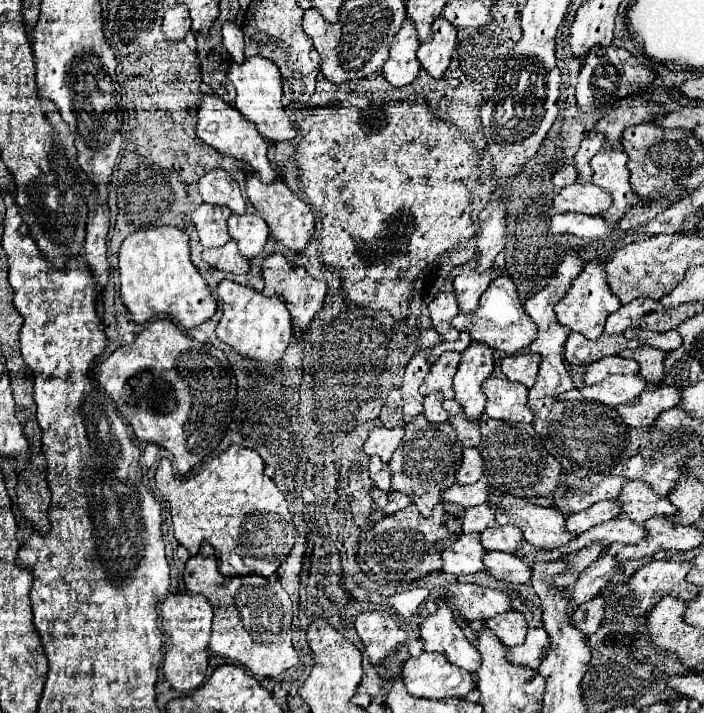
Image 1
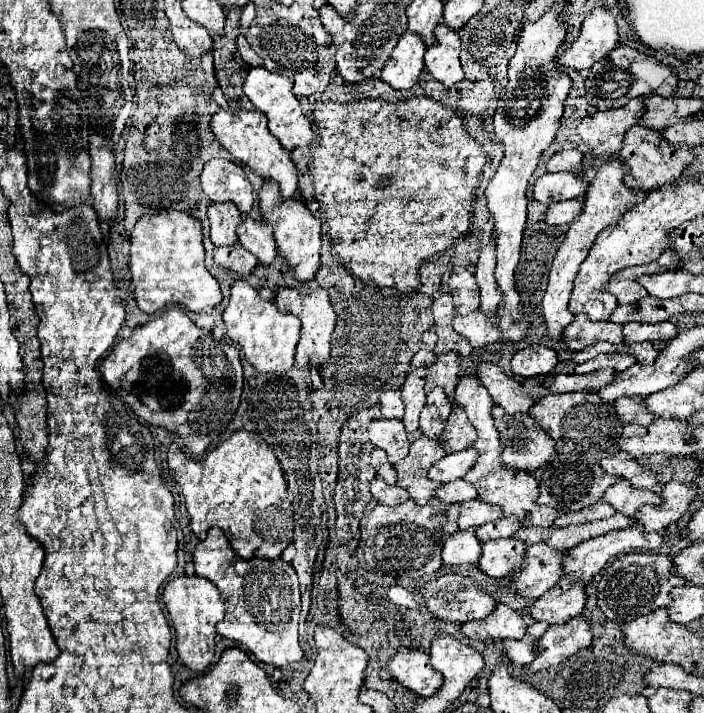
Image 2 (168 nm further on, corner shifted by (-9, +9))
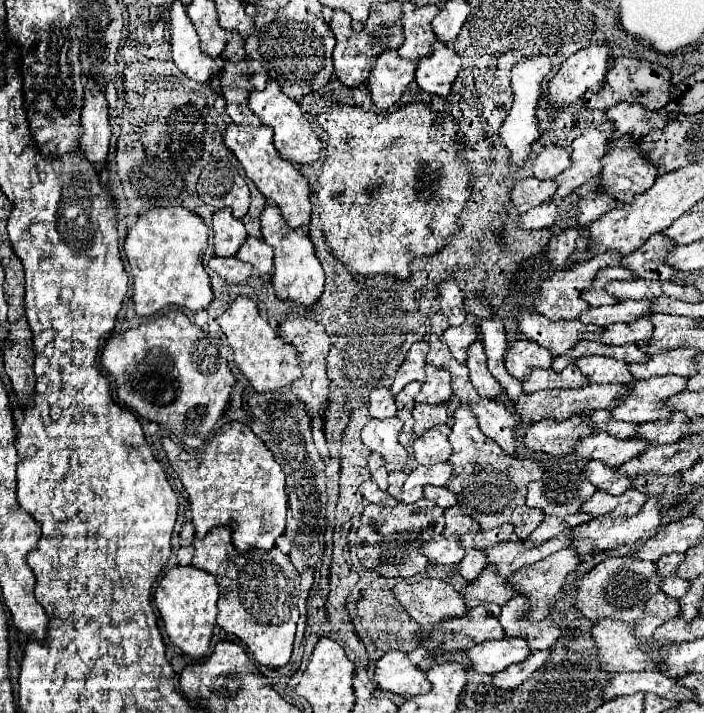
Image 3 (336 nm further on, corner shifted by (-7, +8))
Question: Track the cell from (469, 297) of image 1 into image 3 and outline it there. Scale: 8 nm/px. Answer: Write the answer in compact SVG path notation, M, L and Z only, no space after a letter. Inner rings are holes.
M443 281L439 283L441 293L441 311L449 317L451 325L461 325L465 321L465 291L459 287L457 281Z

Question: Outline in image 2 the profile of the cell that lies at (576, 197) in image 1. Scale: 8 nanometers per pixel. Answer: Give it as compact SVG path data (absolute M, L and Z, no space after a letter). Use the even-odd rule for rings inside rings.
M555 172L537 178L537 182L533 184L533 198L543 204L553 204L553 202L579 198L585 194L585 190L587 190L587 182L581 176Z

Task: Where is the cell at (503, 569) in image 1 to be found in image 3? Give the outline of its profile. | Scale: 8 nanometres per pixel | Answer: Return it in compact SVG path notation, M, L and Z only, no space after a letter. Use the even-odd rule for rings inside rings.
M471 549L467 551L467 555L463 557L463 561L457 565L459 575L463 575L467 581L473 581L475 577L479 577L479 573L487 567L487 553L481 549Z

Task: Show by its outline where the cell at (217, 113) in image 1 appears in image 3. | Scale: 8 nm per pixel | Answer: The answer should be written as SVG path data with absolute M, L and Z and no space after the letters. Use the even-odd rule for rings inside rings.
M229 123L223 133L223 143L229 151L235 153L239 163L245 169L245 175L257 185L257 189L273 203L279 205L283 219L291 227L307 227L309 215L311 215L311 201L309 201L309 183L307 179L297 171L297 167L291 161L285 161L279 157L279 153L273 147L273 133L269 125L235 125Z

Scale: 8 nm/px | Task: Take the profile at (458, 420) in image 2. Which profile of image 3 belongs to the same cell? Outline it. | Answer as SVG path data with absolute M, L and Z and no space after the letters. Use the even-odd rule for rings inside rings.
M435 425L429 429L423 439L415 439L413 451L419 465L433 465L439 461L447 461L451 457L451 445L449 445L449 425Z

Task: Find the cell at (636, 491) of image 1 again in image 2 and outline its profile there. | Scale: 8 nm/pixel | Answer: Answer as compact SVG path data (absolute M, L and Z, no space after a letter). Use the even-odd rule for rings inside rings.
M621 478L611 488L607 488L601 500L625 516L635 516L635 512L645 504L651 504L651 506L661 504L661 496L655 490L629 488L629 484L625 484L625 480Z

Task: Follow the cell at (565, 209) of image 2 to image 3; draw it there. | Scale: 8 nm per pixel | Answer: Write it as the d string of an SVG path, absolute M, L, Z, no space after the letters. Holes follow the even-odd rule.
M555 203L549 205L537 205L529 209L521 217L521 227L523 229L547 229L551 227L557 219L561 219L561 209Z

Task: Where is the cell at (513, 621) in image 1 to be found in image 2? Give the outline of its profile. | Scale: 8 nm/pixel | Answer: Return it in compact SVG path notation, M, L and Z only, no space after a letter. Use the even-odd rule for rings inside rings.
M497 604L497 608L493 608L493 612L487 618L465 622L461 626L461 632L465 638L471 640L505 640L521 638L525 634L525 628L527 624L517 610L505 604Z

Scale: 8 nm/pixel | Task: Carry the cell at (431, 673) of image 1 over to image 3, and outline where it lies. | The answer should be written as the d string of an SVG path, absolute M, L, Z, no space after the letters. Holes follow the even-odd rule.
M389 651L377 661L375 681L381 689L403 697L423 695L431 691L427 673L413 665L403 651Z

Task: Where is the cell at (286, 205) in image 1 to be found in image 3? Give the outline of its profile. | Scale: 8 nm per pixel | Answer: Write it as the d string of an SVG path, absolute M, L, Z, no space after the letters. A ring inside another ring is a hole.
M267 203L265 209L261 211L259 219L261 219L261 233L263 233L265 243L275 249L273 287L277 291L277 297L281 300L297 301L305 307L311 307L323 291L323 269L321 269L321 263L315 255L311 237L305 233L303 227L291 229L283 221L279 207L275 203ZM297 291L299 291L299 295L297 295Z

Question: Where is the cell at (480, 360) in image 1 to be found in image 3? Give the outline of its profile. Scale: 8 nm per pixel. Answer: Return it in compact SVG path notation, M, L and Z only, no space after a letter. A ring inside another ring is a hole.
M461 403L453 413L453 419L455 423L449 433L453 455L449 457L449 463L455 467L455 473L447 483L447 489L457 495L463 513L473 517L481 525L481 529L495 529L503 523L511 523L515 525L515 535L519 539L527 539L545 519L545 513L525 505L527 485L543 475L539 461L517 459L503 453L503 449L479 429L469 405Z

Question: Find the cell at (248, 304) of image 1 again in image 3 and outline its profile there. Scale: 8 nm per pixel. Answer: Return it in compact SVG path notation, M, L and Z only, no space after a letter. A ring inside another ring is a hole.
M239 295L217 321L225 331L227 341L235 353L235 363L239 371L249 379L253 389L257 389L259 393L275 391L279 387L293 383L299 377L297 349L287 341L283 341L283 337L277 335L277 331L269 325L269 321L259 315L259 309L251 297Z

